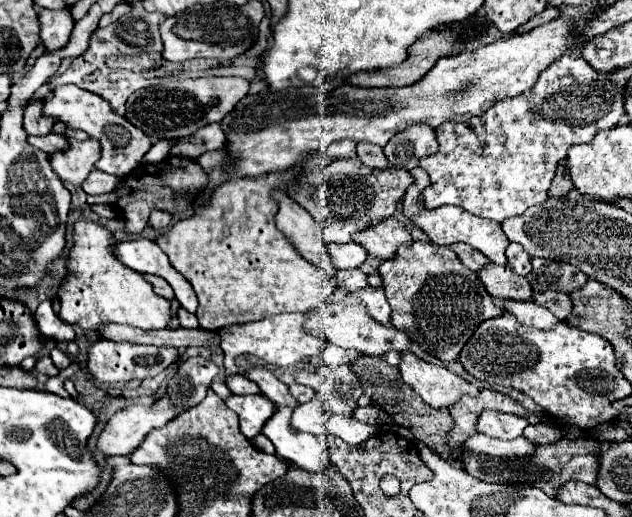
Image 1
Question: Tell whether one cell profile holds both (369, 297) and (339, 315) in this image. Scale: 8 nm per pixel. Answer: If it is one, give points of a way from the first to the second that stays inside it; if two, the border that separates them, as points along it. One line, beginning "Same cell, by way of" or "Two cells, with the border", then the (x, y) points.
Two cells, with the border (348, 293), (344, 299), (344, 305), (363, 305), (368, 317), (373, 318), (379, 324), (390, 325)

